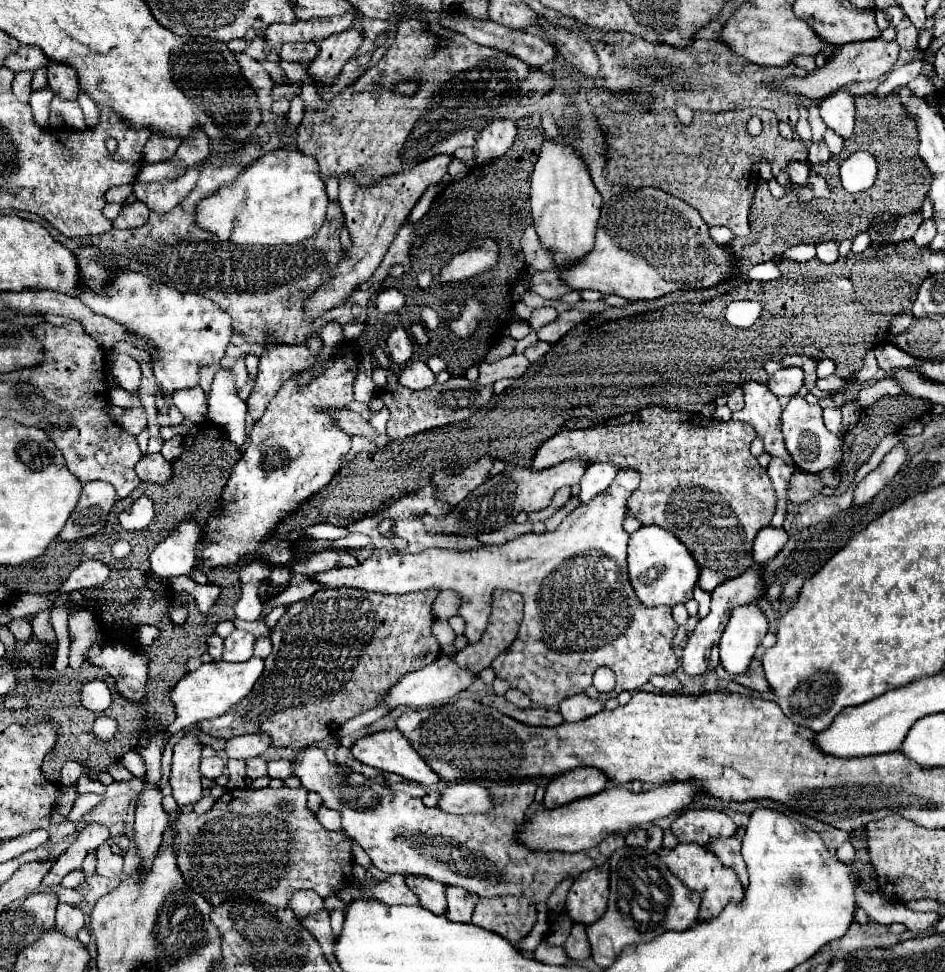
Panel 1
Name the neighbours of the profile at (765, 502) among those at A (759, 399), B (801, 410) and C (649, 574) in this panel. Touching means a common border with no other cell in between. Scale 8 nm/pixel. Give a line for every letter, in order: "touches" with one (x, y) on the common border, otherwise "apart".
A: touches (747, 424)
B: apart
C: touches (680, 543)

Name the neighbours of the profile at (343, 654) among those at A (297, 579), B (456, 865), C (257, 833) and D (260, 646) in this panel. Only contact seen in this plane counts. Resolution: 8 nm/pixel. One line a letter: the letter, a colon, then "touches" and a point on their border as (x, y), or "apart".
A: touches (306, 598)
B: touches (305, 749)
C: apart
D: touches (271, 647)

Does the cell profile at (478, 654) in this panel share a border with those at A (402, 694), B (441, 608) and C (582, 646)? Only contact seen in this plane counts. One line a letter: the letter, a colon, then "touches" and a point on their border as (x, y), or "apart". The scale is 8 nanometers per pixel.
A: touches (461, 667)
B: apart
C: touches (489, 620)

